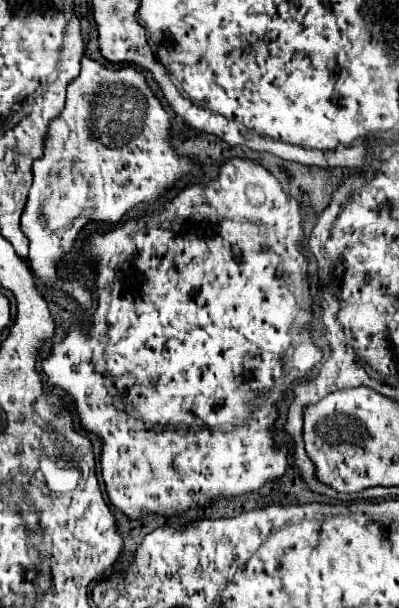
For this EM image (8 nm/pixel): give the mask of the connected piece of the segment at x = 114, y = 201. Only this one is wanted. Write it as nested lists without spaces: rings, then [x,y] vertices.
[[[83,58],[81,62],[81,74],[67,86],[67,104],[65,104],[65,110],[61,112],[59,118],[55,118],[51,122],[51,128],[47,132],[47,144],[45,144],[45,156],[35,160],[33,164],[33,186],[31,186],[31,192],[29,192],[29,200],[27,200],[27,206],[25,206],[25,212],[21,216],[21,230],[25,232],[25,236],[31,240],[31,250],[29,250],[29,260],[31,260],[31,266],[35,270],[35,274],[49,286],[57,286],[61,288],[63,292],[71,294],[79,304],[81,308],[91,308],[91,292],[85,290],[83,282],[59,282],[57,274],[55,274],[55,262],[61,258],[61,254],[65,250],[69,250],[79,234],[79,230],[89,224],[89,222],[107,222],[107,224],[115,224],[119,222],[135,204],[141,204],[141,202],[153,202],[165,188],[173,186],[173,182],[177,178],[181,178],[183,174],[189,174],[189,172],[195,172],[199,174],[199,168],[189,162],[187,158],[181,158],[177,156],[177,152],[171,148],[169,144],[169,114],[163,110],[161,102],[157,100],[157,96],[151,92],[151,88],[147,86],[143,74],[139,74],[135,68],[103,68],[101,64],[89,60],[89,58]]]

